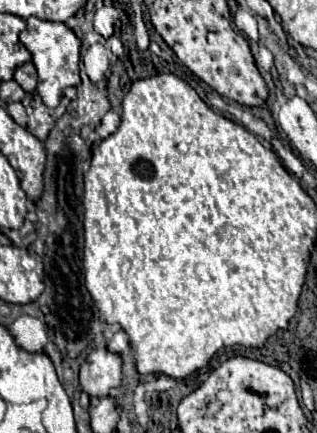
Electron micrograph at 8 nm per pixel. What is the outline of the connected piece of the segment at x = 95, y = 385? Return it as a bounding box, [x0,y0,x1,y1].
[80,349,122,397]

